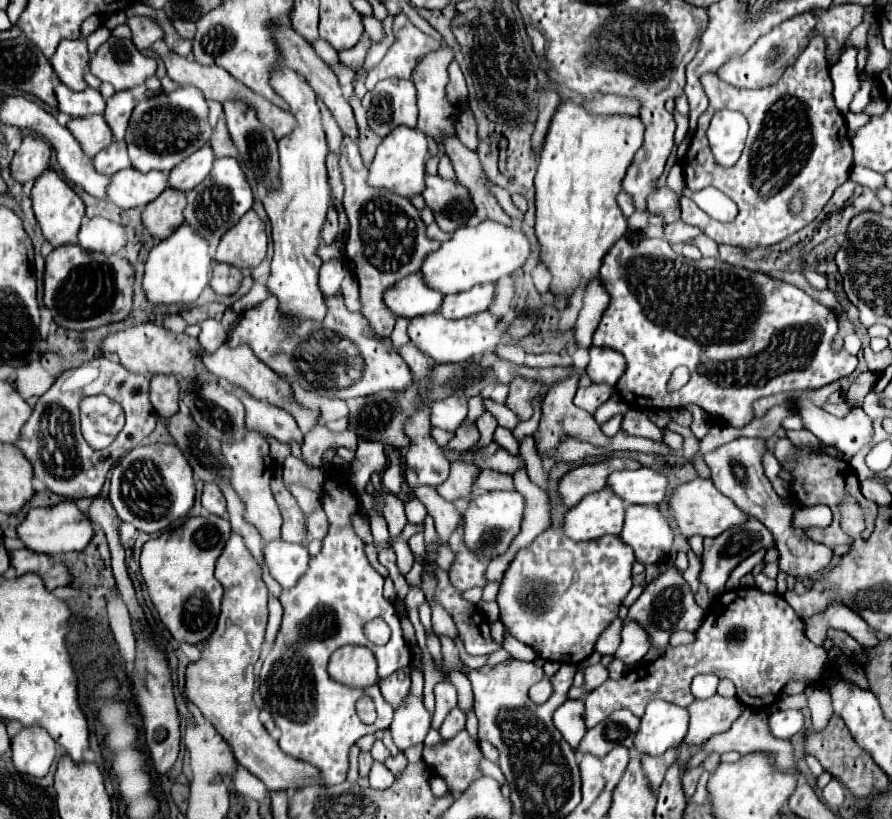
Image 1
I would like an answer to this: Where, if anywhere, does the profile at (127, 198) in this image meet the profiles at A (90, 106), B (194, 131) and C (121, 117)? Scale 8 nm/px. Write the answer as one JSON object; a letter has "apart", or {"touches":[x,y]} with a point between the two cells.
{"A":"apart","B":{"touches":[149,170]},"C":"apart"}

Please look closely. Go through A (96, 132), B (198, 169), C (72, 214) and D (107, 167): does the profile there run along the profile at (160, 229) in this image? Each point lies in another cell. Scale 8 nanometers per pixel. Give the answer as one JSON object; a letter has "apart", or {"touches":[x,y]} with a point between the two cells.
{"A":"apart","B":{"touches":[177,188]},"C":"apart","D":"apart"}

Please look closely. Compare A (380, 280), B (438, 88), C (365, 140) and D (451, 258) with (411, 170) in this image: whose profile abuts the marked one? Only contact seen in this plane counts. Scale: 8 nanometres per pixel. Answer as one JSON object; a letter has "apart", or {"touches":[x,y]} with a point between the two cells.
{"A":{"touches":[384,187]},"B":{"touches":[421,131]},"C":{"touches":[376,151]},"D":"apart"}

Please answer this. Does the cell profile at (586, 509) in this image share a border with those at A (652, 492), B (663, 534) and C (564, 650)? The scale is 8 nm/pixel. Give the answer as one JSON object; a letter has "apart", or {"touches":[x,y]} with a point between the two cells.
{"A":{"touches":[618,495]},"B":{"touches":[624,519]},"C":{"touches":[585,540]}}

